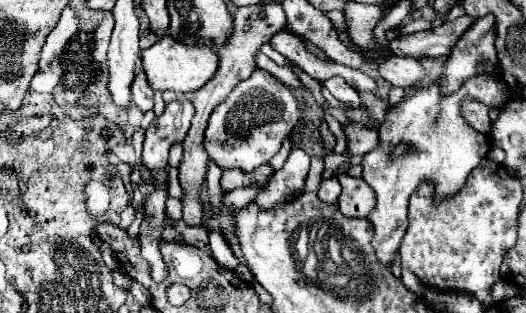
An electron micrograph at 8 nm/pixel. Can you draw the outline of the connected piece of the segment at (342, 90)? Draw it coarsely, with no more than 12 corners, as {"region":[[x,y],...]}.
{"region":[[339,76],[321,82],[337,100],[359,108],[359,92]]}

